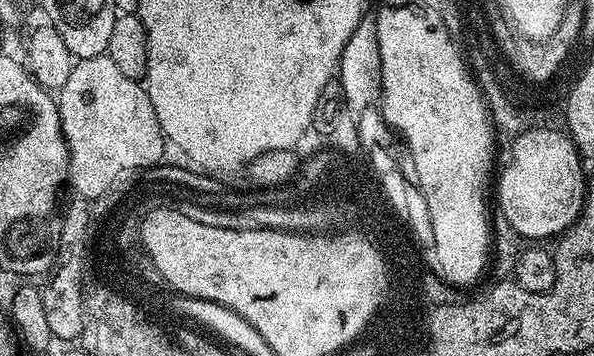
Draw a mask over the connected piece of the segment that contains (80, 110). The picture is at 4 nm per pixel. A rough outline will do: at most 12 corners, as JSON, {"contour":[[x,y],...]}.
{"contour":[[107,54],[58,89],[67,183],[95,195],[160,155],[148,89]]}

